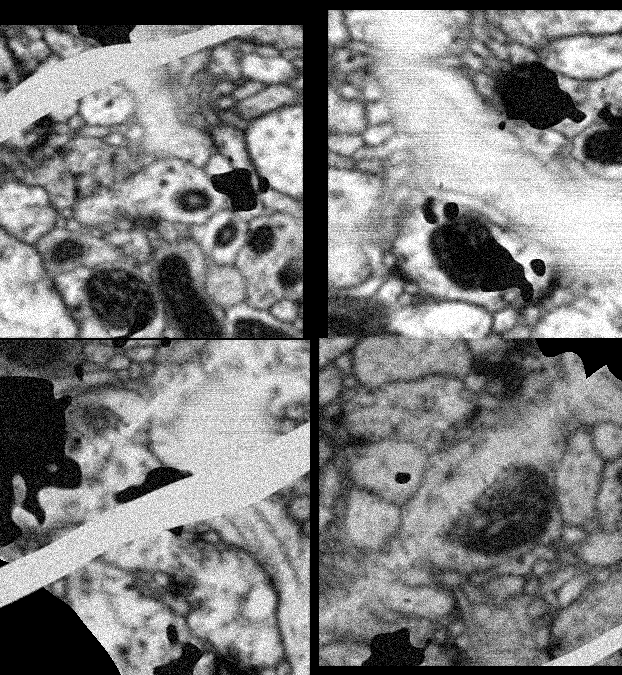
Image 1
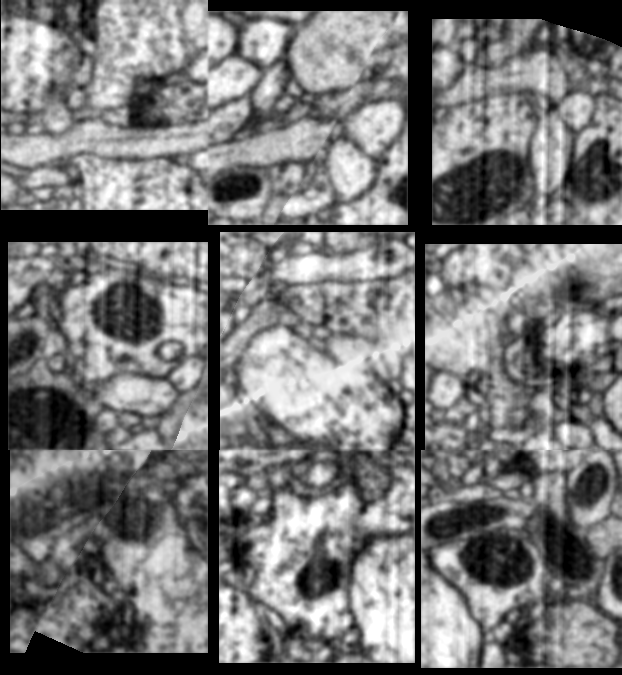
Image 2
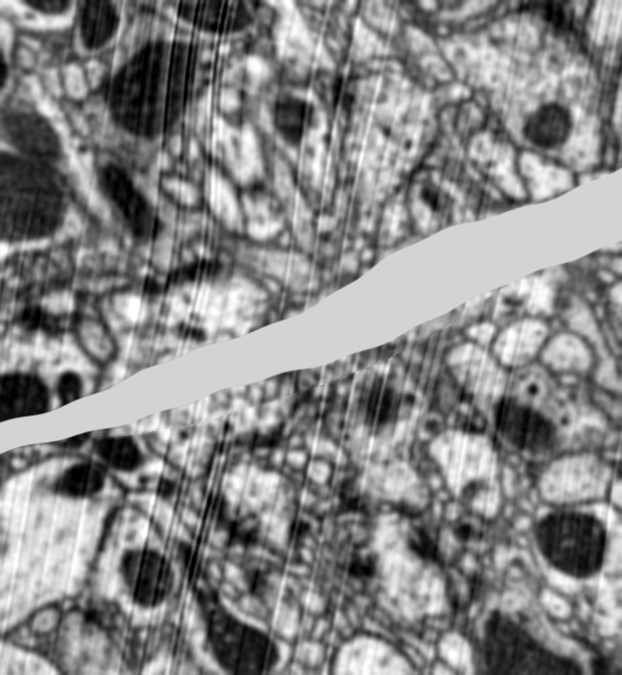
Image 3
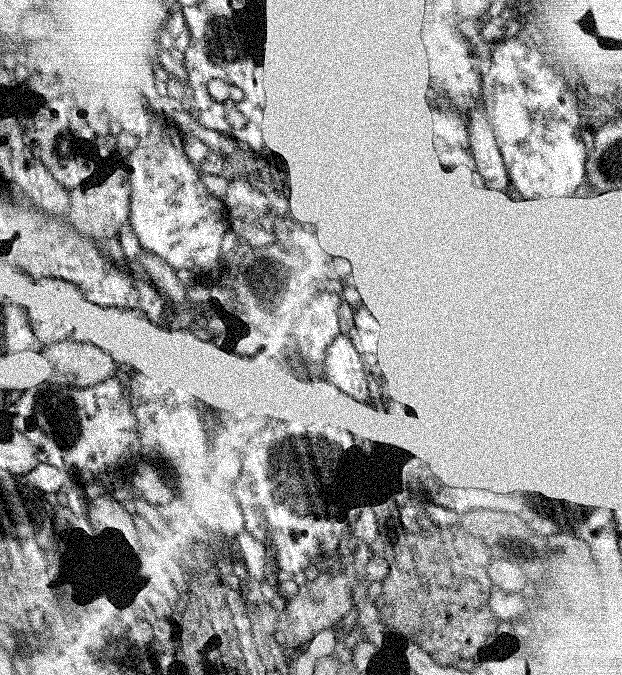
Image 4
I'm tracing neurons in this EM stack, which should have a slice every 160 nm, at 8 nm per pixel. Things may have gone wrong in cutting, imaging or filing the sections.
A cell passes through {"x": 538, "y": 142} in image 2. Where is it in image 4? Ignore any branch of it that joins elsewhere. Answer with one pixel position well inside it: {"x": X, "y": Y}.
{"x": 102, "y": 209}

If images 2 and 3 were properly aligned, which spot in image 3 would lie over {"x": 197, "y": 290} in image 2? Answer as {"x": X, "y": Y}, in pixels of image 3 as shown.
{"x": 331, "y": 189}

